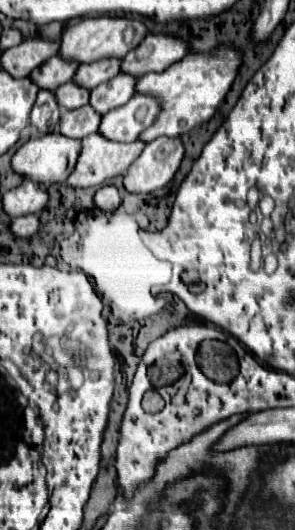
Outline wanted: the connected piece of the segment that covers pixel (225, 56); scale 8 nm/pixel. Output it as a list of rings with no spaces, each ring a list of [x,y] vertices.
[[[220,45],[214,53],[188,53],[182,61],[176,61],[170,65],[164,73],[148,73],[138,79],[136,93],[152,95],[156,101],[160,101],[160,111],[146,131],[140,133],[140,141],[150,143],[160,135],[166,137],[180,137],[182,133],[188,133],[196,125],[206,123],[218,109],[218,105],[224,101],[236,71],[240,65],[240,53],[234,47]]]

